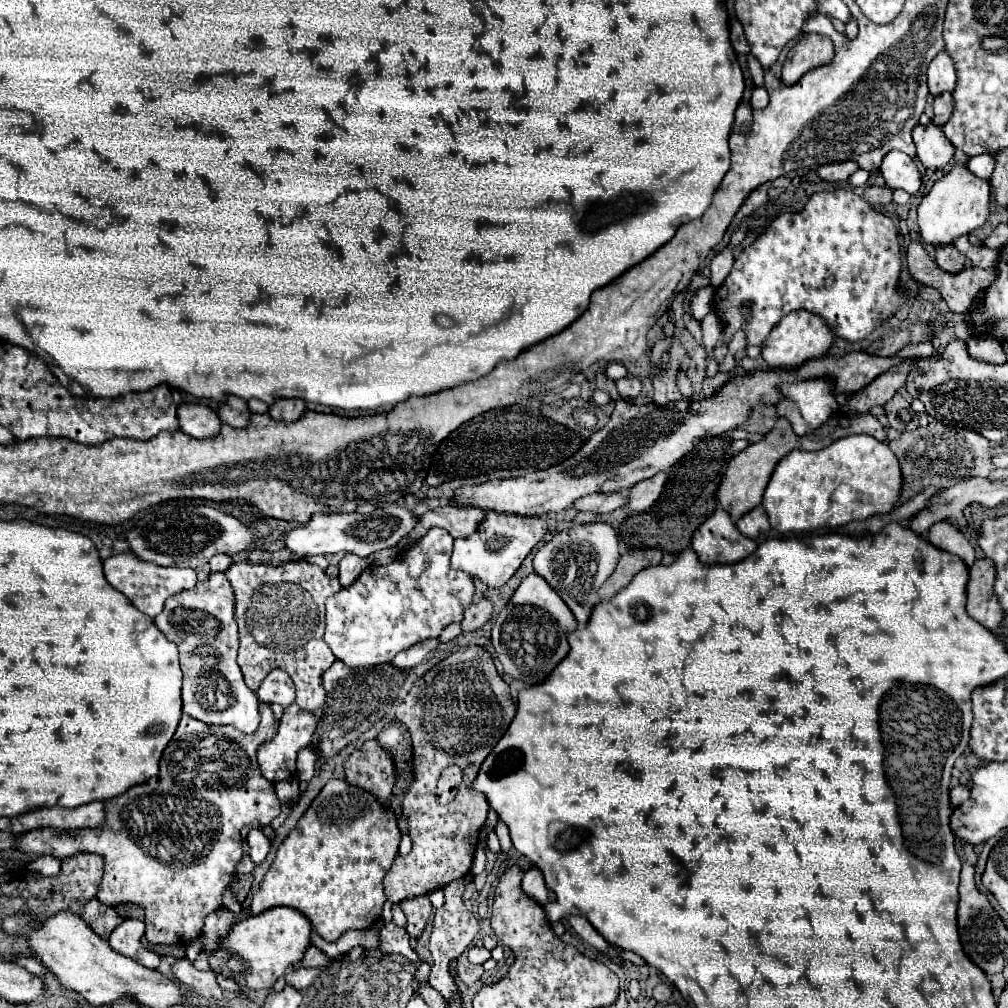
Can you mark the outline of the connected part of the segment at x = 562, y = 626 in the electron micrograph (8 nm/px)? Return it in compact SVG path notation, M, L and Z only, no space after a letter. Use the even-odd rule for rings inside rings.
M529 574L521 586L515 590L511 604L507 604L493 628L491 628L491 642L495 648L497 658L501 660L505 674L509 674L515 680L521 680L525 686L537 686L541 682L547 680L547 676L555 670L555 666L569 654L569 642L567 642L567 634L573 632L577 628L577 620L571 614L571 610L567 608L567 604L557 596L555 590L551 590L551 586L537 574ZM529 620L539 620L539 628L535 632L533 638L509 638L507 636L507 626L505 622L529 622ZM505 640L519 640L519 642L527 642L527 644L505 644Z

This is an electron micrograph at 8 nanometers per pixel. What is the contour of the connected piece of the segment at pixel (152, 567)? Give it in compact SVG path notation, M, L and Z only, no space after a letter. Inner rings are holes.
M119 554L119 556L107 558L103 562L103 570L105 570L107 582L115 590L123 592L133 602L135 608L139 608L143 614L147 614L151 618L155 618L163 610L163 602L169 596L173 596L175 592L181 592L185 588L191 588L197 582L197 574L191 568L177 568L177 566L163 568L163 566L157 566L151 562L143 562L133 554Z

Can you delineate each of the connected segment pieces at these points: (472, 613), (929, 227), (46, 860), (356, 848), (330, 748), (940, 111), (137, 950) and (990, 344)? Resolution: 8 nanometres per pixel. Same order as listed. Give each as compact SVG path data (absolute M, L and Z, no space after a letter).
M479 600L477 604L473 602L467 610L465 610L465 618L461 622L463 626L463 632L469 632L469 630L477 630L479 626L483 626L489 618L491 618L491 612L493 612L493 604L489 600Z
M955 166L947 176L937 180L919 208L919 234L925 244L945 248L957 238L983 226L991 214L989 210L989 182L973 176L965 166Z
M39 856L35 862L29 862L27 868L33 872L39 872L43 876L55 876L59 872L61 860L55 860L55 856Z
M329 780L279 846L269 872L251 900L251 912L261 914L275 906L297 908L311 920L313 930L329 942L339 940L347 930L369 928L383 912L383 904L387 900L383 892L383 876L389 872L395 860L399 840L401 832L389 806L383 808L383 804L371 796L371 792L363 792L363 788L355 788L345 780Z
M335 660L333 668L325 672L327 700L323 704L323 712L309 746L317 750L319 758L337 756L365 730L373 728L381 718L389 714L389 708L393 706L395 696L403 688L407 676L409 670L401 670L395 664L381 664L375 668L349 668L341 660Z
M943 92L941 96L937 96L935 102L933 102L933 108L935 108L933 122L935 122L937 126L943 126L943 124L951 118L951 112L953 112L953 98L951 98L951 92Z
M123 920L123 922L111 932L111 936L109 936L109 946L111 946L115 952L119 952L119 954L123 954L123 956L139 962L139 964L145 966L145 968L151 968L151 970L159 968L161 956L155 954L153 950L145 948L145 946L141 944L141 938L143 938L141 920Z
M971 336L971 340L967 342L967 348L969 348L969 356L975 360L993 362L993 364L1007 362L1003 346L991 336Z

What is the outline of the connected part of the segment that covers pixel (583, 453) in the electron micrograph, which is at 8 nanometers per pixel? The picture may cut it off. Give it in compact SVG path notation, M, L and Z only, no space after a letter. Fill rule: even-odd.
M851 352L841 358L817 358L805 362L797 370L769 370L761 372L755 370L753 376L737 378L723 386L713 398L705 398L699 402L699 414L695 414L695 402L675 402L669 406L657 404L631 404L617 394L615 382L607 378L601 370L595 376L595 386L605 390L611 400L615 402L615 410L609 422L597 430L587 444L571 458L563 460L557 466L547 470L531 472L525 478L507 478L507 480L491 480L485 484L475 486L461 486L453 494L453 504L467 504L481 510L493 510L503 514L517 514L517 516L543 516L547 512L561 512L569 508L577 498L595 494L595 492L623 492L629 490L633 484L655 476L657 472L669 470L675 462L679 462L697 440L705 436L721 436L729 428L741 426L747 420L749 408L753 404L765 402L775 404L779 400L777 386L783 382L807 380L815 376L831 376L835 382L835 394L851 394L867 384L871 384L879 374L889 370L891 366L899 366L903 358L891 356L871 356L867 352Z

